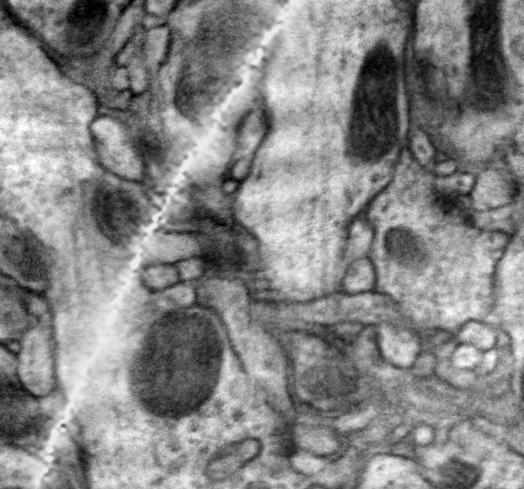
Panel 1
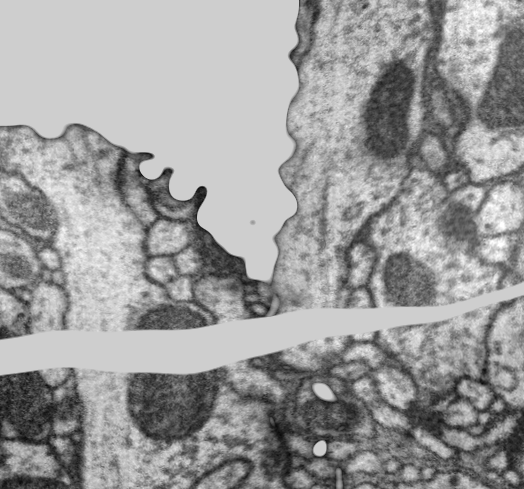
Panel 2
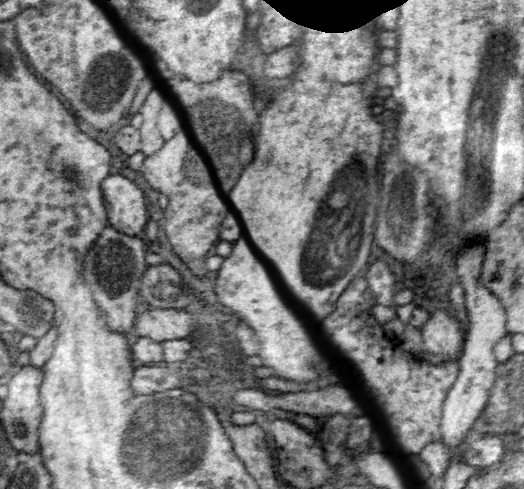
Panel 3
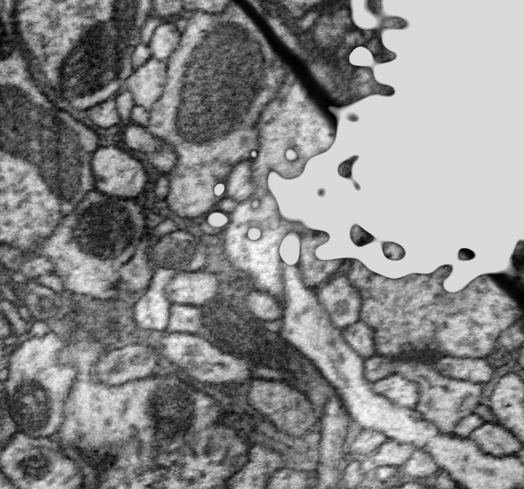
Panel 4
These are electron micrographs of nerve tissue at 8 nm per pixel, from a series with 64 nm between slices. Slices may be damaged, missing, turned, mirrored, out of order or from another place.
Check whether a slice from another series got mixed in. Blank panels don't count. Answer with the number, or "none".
none

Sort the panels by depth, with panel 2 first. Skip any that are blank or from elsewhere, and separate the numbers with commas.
2, 1, 3, 4

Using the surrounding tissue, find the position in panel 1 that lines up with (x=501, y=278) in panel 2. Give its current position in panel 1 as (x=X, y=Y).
(x=502, y=240)

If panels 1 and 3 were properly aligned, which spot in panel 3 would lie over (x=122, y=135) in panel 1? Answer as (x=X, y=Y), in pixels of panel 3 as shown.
(x=129, y=195)

